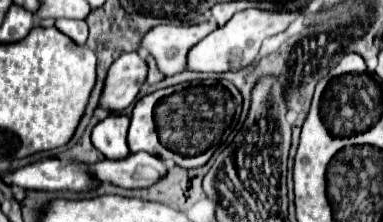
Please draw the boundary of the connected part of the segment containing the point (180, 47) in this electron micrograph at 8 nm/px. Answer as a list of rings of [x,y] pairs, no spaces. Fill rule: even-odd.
[[[175,20],[168,24],[160,24],[144,36],[142,48],[146,48],[148,54],[156,58],[162,74],[172,76],[188,68],[186,66],[188,50],[216,28],[218,28],[216,22],[202,22],[191,26]]]

